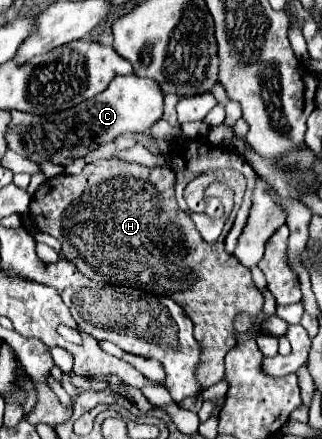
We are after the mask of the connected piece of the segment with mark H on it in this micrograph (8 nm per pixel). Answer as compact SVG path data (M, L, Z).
M101 159L85 165L79 175L57 175L47 179L31 199L29 213L35 217L37 229L57 237L63 245L63 255L81 269L81 273L99 283L145 289L147 293L167 295L177 301L195 325L195 337L201 347L201 361L197 365L197 383L201 391L223 379L223 357L235 345L233 319L237 313L259 315L263 309L263 295L257 293L251 281L251 271L225 253L223 241L209 245L201 239L191 217L177 207L175 201L175 173L167 167L143 167L121 159Z

